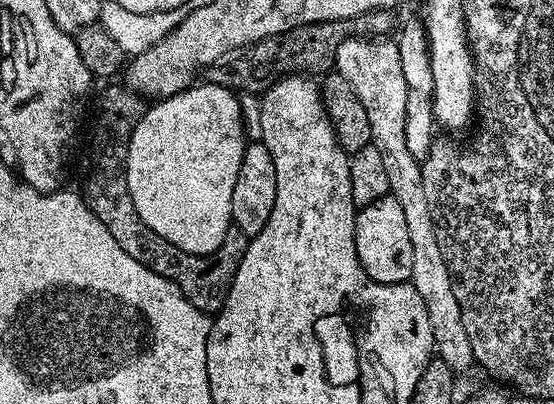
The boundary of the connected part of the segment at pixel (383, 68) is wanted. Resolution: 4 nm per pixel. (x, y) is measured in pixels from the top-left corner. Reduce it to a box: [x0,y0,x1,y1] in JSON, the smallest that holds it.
[334,35,477,375]

